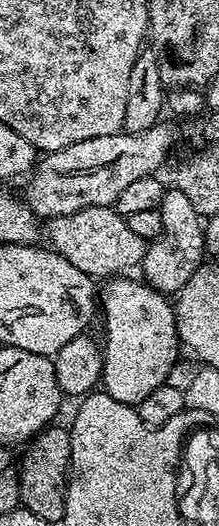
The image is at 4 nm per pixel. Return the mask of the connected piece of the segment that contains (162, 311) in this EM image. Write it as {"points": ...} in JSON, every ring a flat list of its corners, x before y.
{"points":[[131,277,112,278,108,282,111,284,103,291,103,323,107,326,107,343,105,339,101,387,115,399,138,405,145,401,145,397,149,397,149,393,153,393,153,389,167,382,167,374,181,358,181,344,172,300,138,278,137,280,127,278]]}

